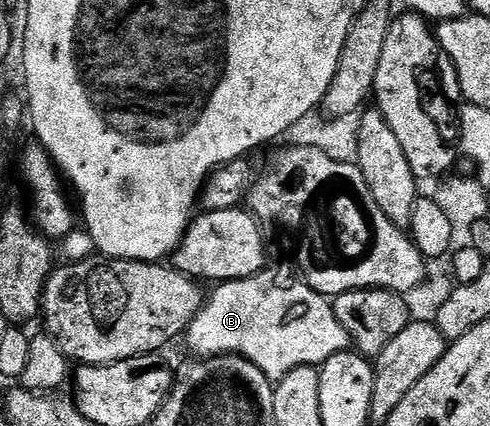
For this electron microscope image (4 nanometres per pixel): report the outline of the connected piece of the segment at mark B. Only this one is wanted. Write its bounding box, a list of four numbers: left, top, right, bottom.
[184,270,351,382]

